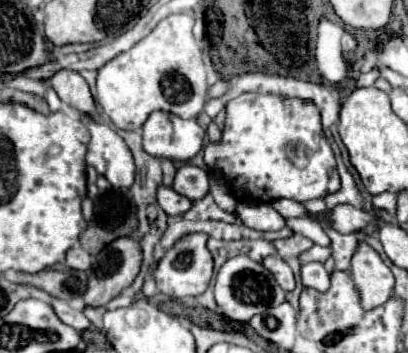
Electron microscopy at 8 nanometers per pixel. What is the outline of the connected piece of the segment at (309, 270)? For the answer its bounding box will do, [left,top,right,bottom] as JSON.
[300,262,330,292]

